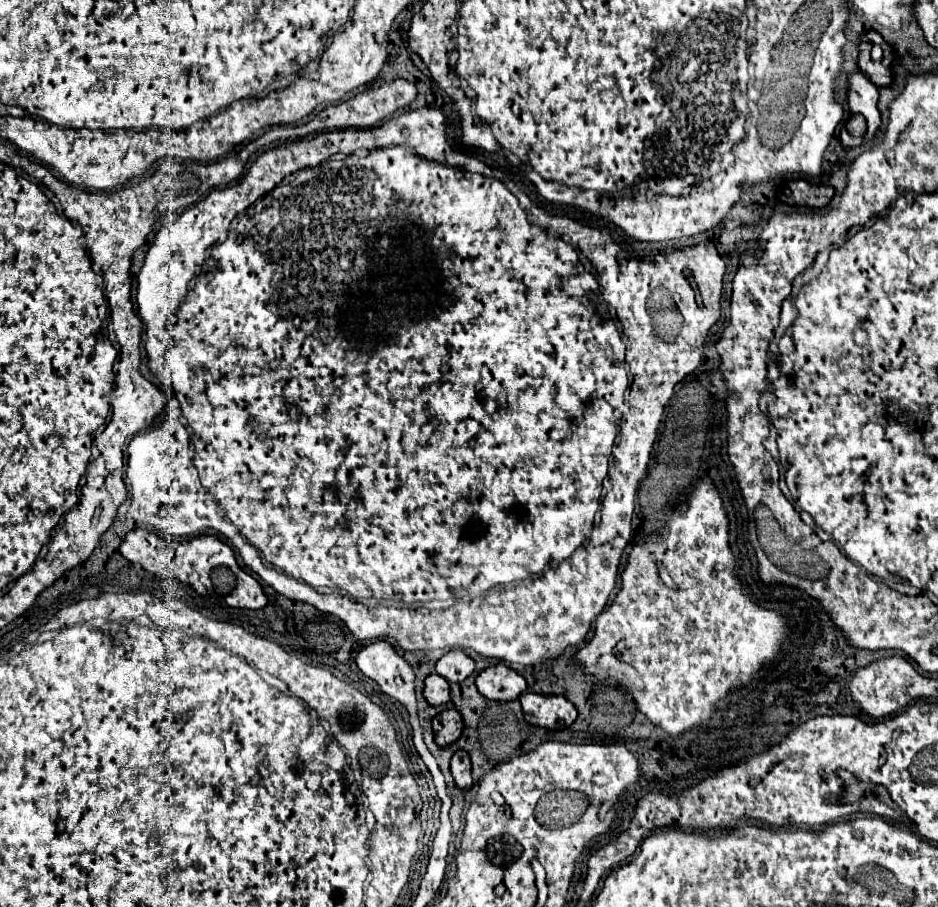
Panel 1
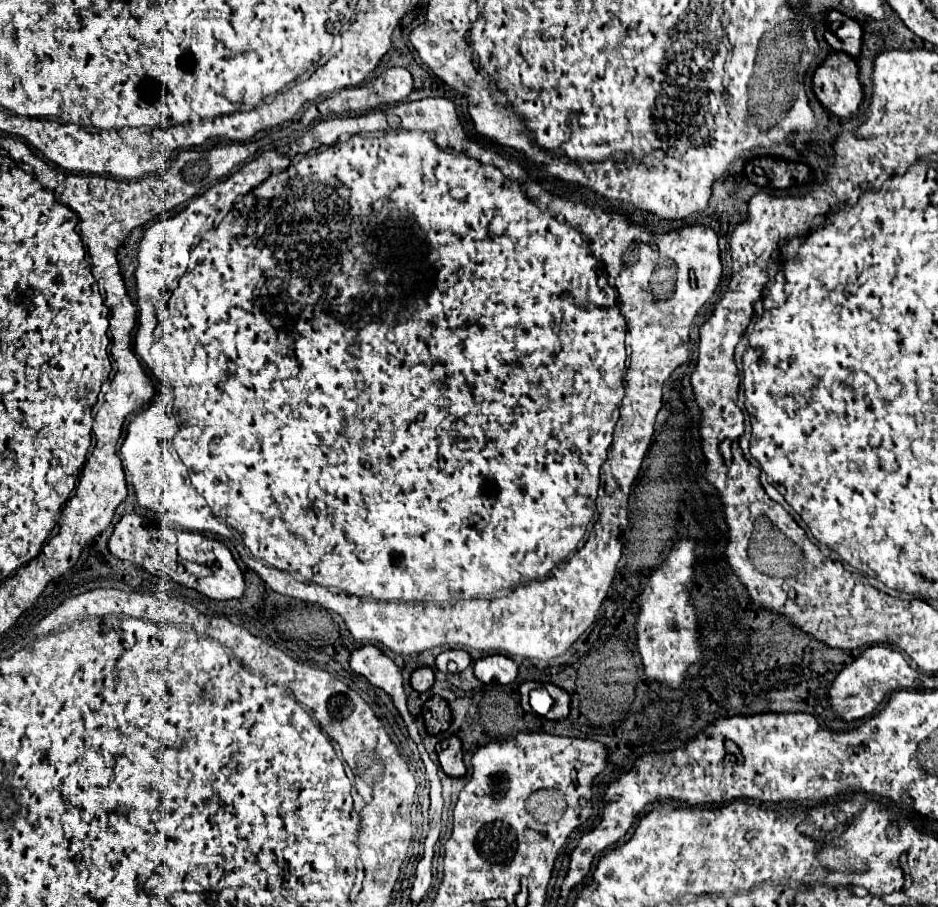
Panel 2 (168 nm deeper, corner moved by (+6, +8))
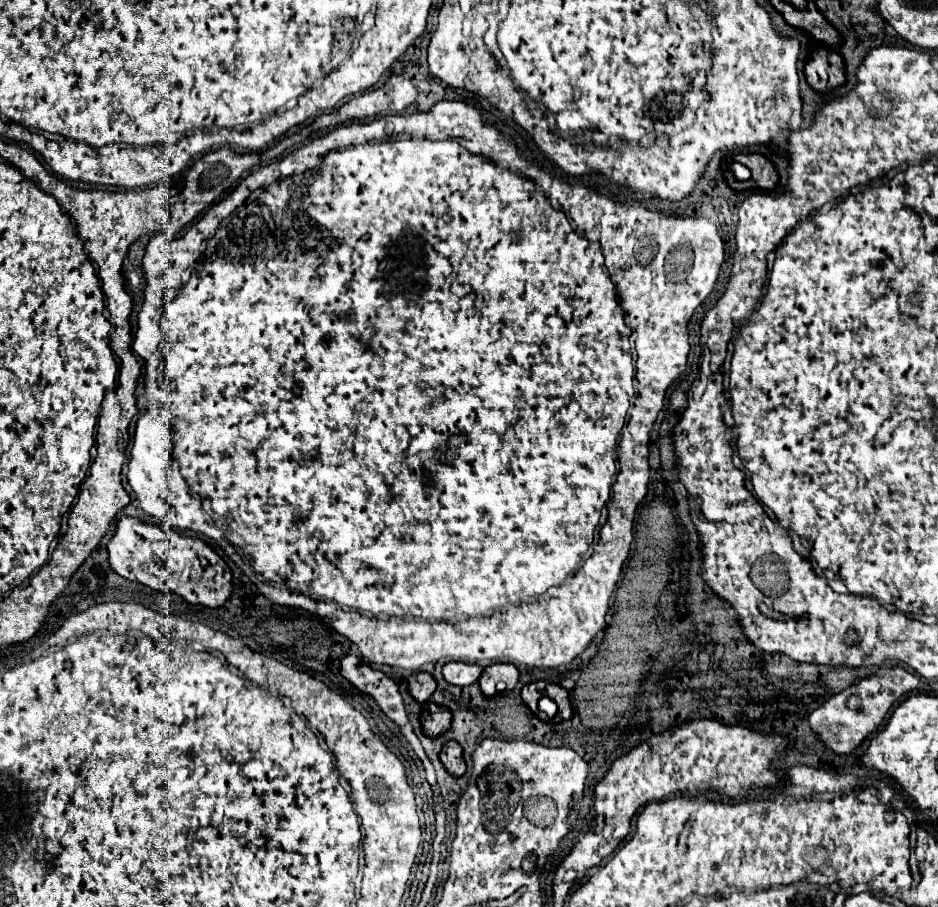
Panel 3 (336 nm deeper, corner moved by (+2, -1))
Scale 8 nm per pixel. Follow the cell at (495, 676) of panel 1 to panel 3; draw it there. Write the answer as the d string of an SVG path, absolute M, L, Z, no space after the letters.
M492 664L492 666L484 668L484 672L478 680L478 684L486 696L494 696L498 692L496 690L498 682L504 682L506 690L512 690L518 682L518 668L514 664Z

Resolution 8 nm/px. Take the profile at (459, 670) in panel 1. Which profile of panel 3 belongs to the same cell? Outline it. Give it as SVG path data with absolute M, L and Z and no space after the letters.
M448 662L444 664L444 678L446 682L454 686L470 686L478 682L482 674L482 666L478 664L466 664L466 662Z

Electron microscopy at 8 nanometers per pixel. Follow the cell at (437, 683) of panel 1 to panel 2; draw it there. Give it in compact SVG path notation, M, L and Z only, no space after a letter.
M418 667L414 673L412 673L412 679L410 679L412 687L418 691L418 693L424 693L428 691L432 685L434 685L434 671L430 667Z

